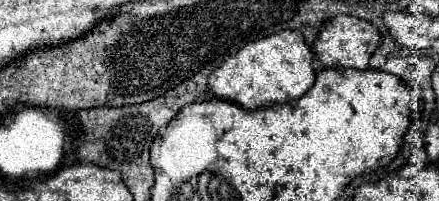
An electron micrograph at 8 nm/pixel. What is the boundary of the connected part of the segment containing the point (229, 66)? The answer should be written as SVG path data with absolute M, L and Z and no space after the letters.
M280 31L258 41L246 43L236 55L230 55L208 77L208 87L214 95L242 105L244 109L268 107L274 103L286 103L300 99L316 79L314 53L306 45L302 33Z

